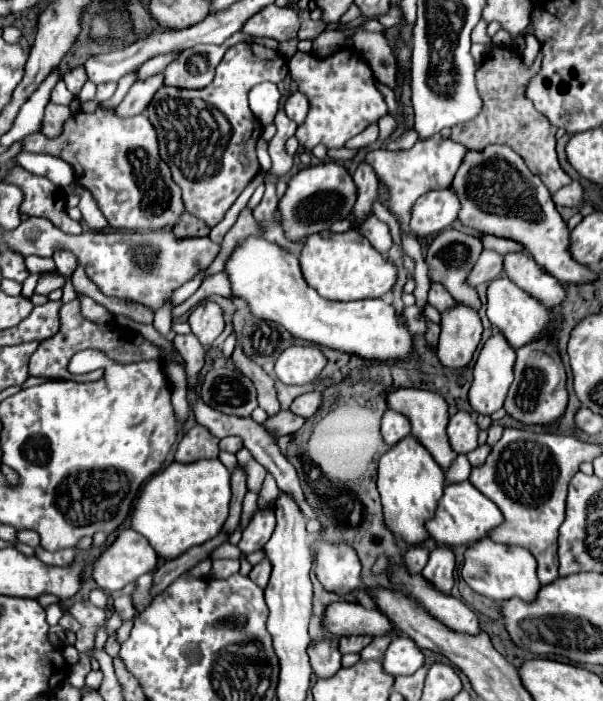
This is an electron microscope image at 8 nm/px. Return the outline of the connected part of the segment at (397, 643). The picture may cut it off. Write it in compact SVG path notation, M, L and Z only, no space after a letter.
M399 636L397 640L393 640L393 644L389 644L383 658L383 668L391 676L413 674L423 664L425 664L425 656L409 636Z

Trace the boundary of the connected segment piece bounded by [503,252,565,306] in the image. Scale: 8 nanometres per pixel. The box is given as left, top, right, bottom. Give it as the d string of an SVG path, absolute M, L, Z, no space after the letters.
M509 252L503 256L503 270L511 282L515 282L519 288L529 292L531 296L537 296L543 304L559 306L565 300L565 288L559 280L549 276L543 268L535 264L533 258L529 258L523 252Z

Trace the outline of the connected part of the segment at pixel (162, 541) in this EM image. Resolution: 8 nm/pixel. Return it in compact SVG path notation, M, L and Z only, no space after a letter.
M219 458L197 460L191 464L171 462L141 490L131 512L131 528L149 540L161 560L173 560L191 546L203 544L221 532L229 514L229 500L231 472Z

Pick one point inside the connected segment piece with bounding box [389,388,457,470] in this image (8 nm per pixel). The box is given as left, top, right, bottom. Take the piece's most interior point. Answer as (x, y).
(427, 412)

